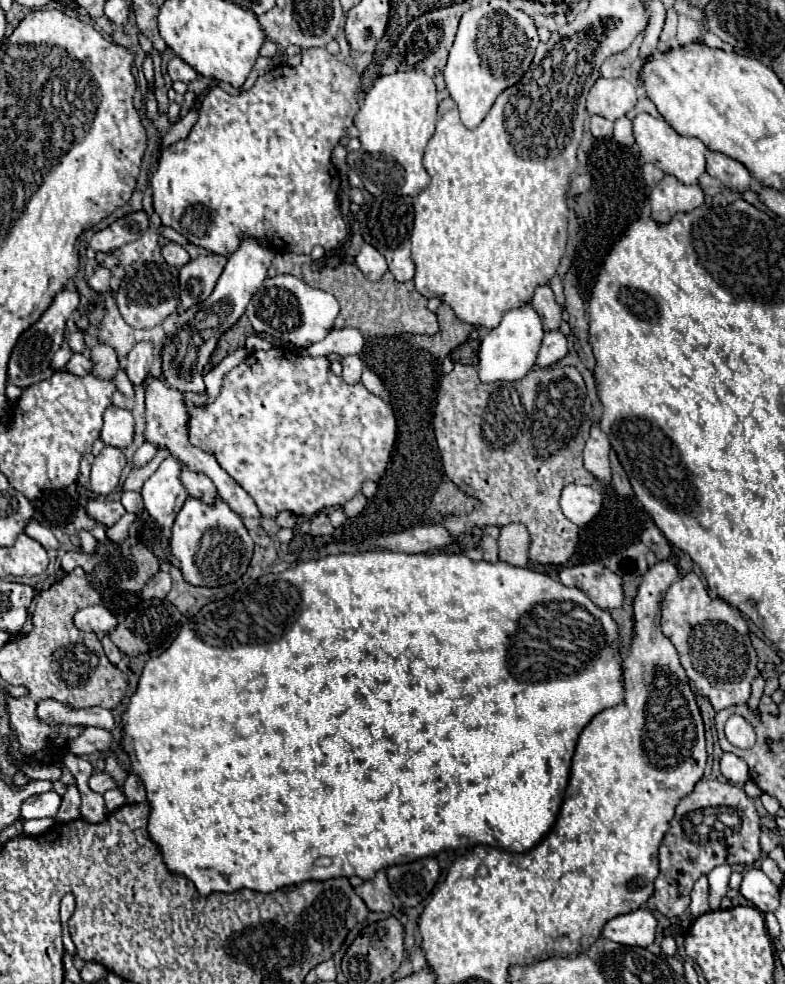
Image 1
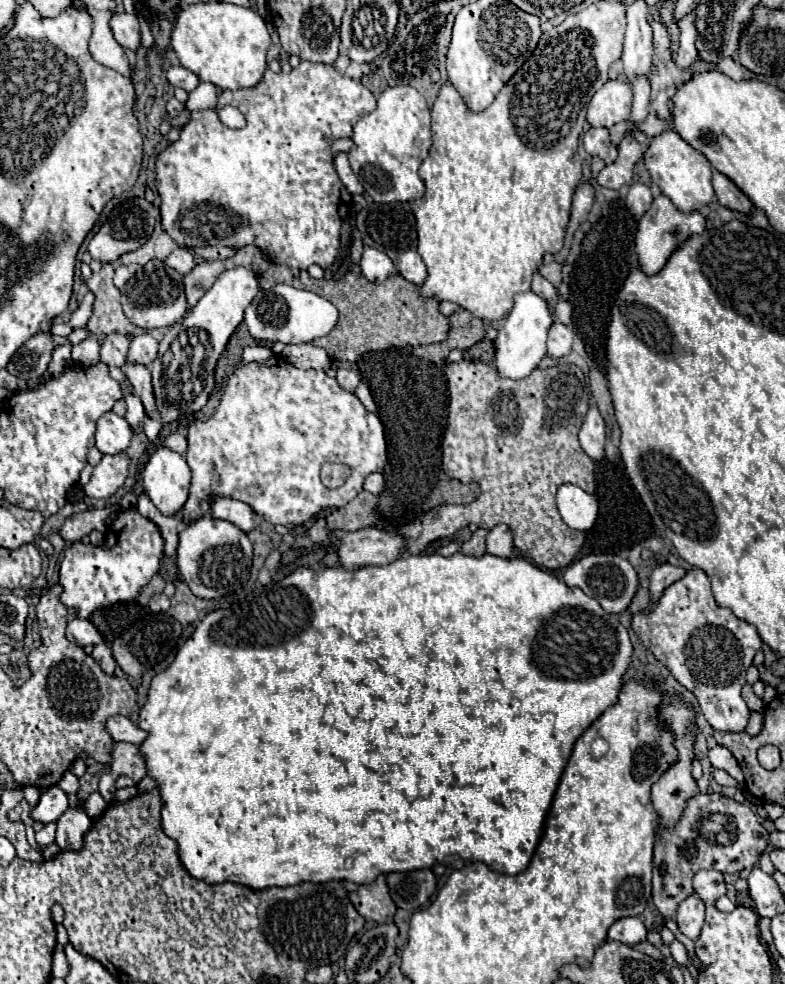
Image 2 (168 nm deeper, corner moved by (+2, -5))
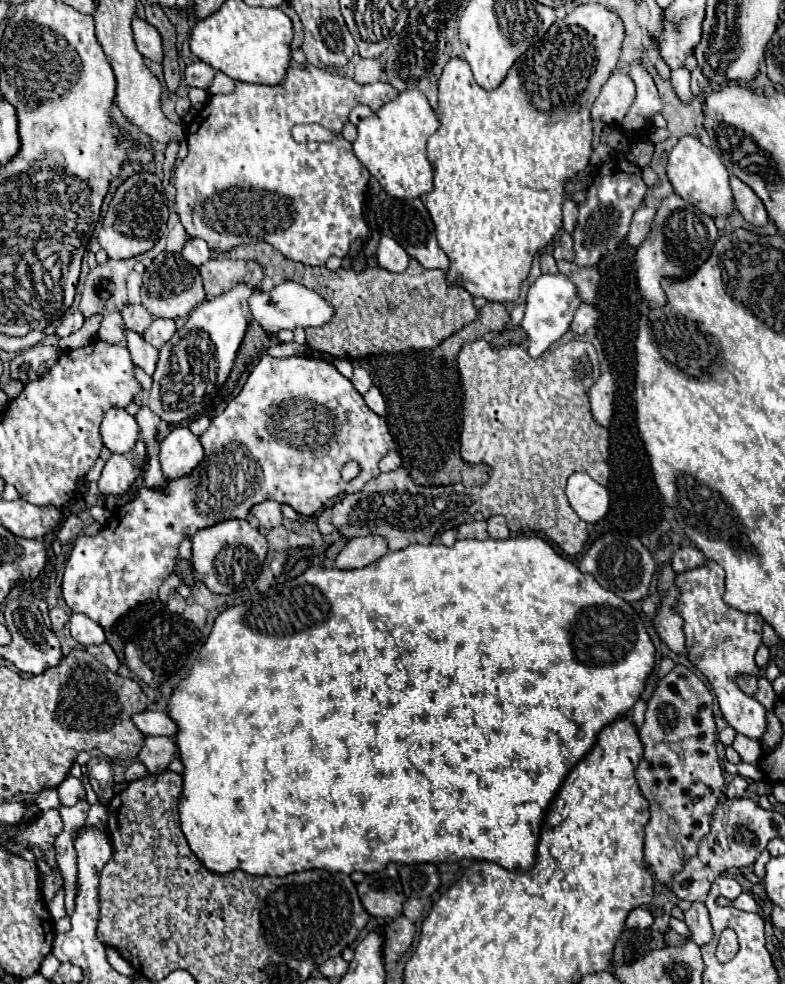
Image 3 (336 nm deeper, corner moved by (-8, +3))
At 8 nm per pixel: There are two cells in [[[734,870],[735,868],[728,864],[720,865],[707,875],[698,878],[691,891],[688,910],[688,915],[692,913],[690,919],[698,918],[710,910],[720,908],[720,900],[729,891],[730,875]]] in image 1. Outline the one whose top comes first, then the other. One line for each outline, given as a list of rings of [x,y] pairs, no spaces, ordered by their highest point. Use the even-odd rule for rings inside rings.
[[[728,864],[720,865],[713,871],[707,873],[709,886],[709,905],[711,910],[720,908],[720,900],[726,896],[729,891],[730,875],[735,868]]]
[[[707,875],[700,876],[694,884],[688,910],[688,915],[692,913],[690,919],[698,918],[711,910],[709,905],[709,886]]]

